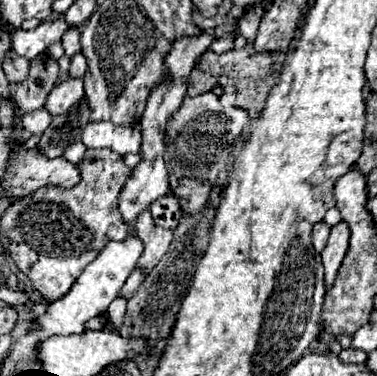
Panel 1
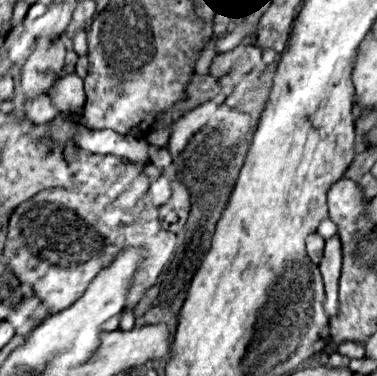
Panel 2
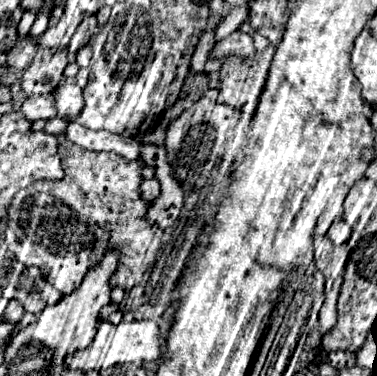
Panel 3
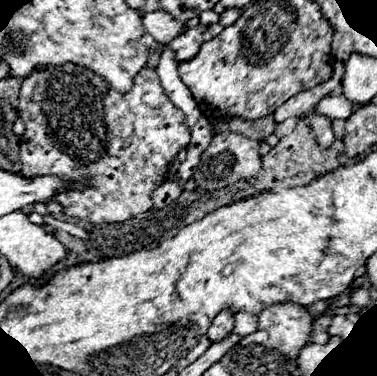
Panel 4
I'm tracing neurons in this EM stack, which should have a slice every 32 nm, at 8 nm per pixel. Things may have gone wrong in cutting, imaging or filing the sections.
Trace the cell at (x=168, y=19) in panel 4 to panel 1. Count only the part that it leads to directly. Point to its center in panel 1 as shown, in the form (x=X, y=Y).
(x=38, y=122)

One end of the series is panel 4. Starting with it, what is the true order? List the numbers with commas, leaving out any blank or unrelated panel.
4, 3, 2, 1

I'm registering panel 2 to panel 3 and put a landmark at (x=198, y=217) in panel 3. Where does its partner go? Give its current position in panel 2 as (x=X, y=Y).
(x=203, y=223)

